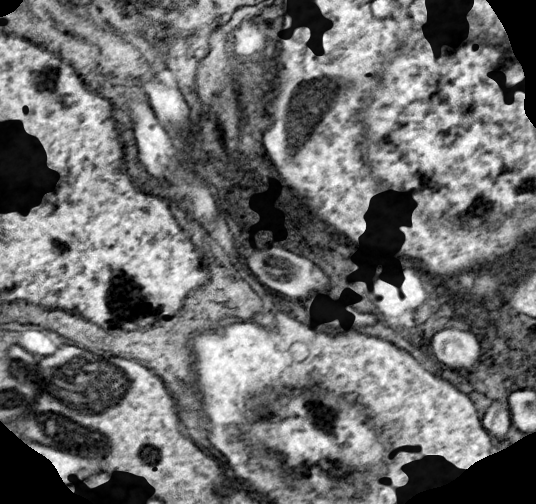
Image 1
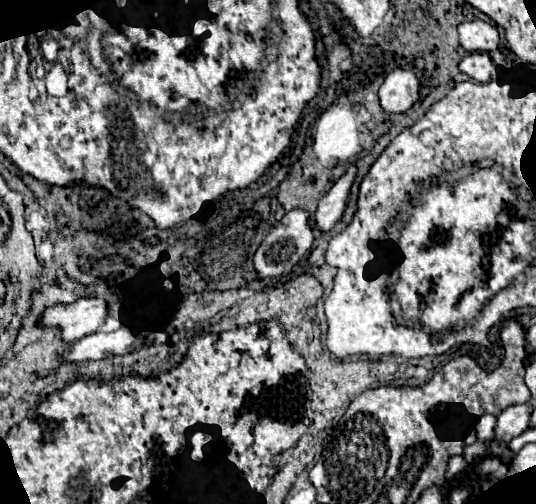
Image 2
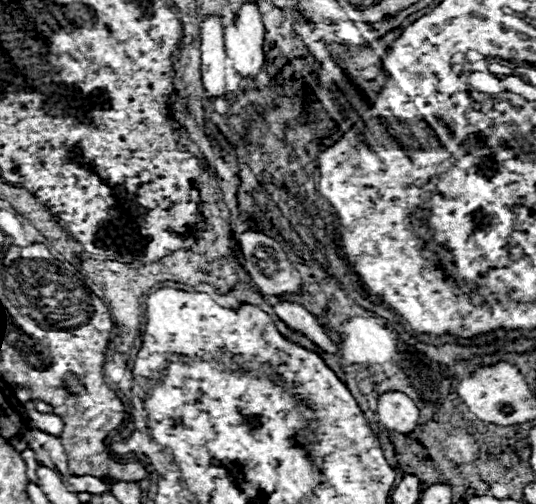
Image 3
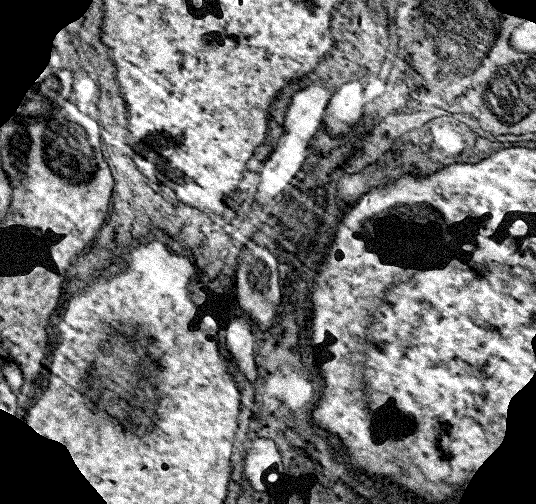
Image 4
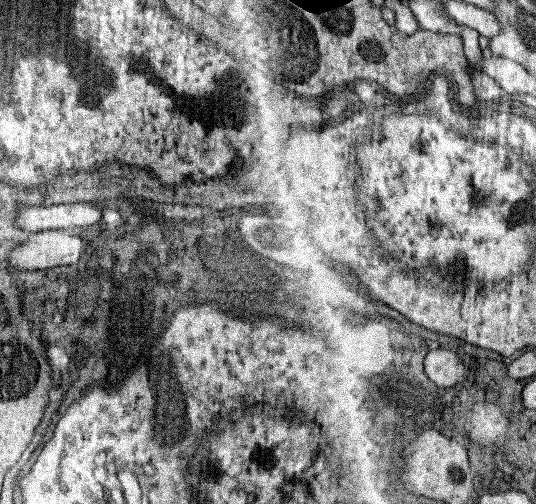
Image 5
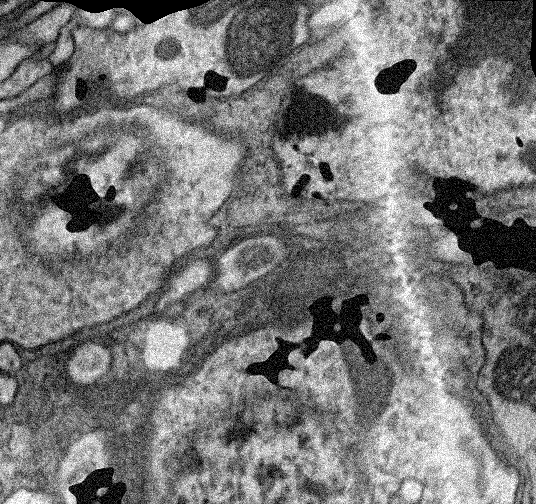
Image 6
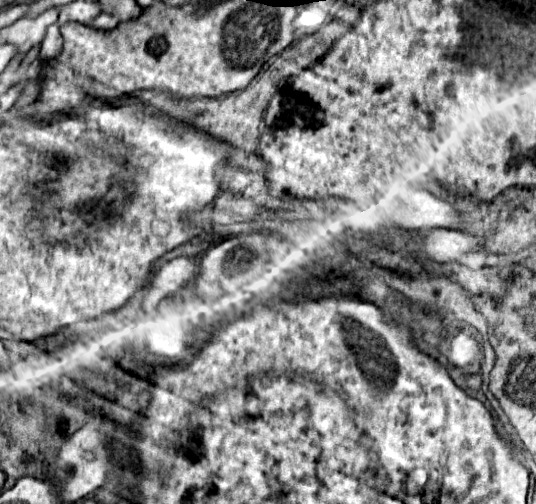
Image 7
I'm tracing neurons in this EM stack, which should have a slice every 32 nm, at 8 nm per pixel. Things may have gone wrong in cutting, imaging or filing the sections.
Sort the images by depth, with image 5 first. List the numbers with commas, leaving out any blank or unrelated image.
5, 3, 2, 6, 1, 7, 4

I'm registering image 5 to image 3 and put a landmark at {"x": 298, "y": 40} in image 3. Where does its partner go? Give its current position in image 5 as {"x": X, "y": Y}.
{"x": 59, "y": 302}

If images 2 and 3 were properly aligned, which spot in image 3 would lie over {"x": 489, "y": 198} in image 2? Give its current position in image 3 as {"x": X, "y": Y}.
{"x": 274, "y": 480}

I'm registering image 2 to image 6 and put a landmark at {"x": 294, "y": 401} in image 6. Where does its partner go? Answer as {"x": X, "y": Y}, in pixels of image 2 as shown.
{"x": 196, "y": 128}

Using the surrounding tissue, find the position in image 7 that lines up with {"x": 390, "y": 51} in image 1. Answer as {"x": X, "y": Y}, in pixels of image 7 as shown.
{"x": 375, "y": 461}

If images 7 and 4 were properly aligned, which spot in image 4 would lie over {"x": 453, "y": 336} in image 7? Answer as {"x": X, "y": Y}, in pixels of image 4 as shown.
{"x": 432, "y": 141}

